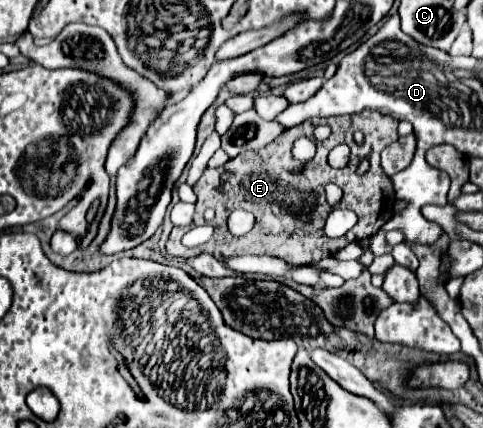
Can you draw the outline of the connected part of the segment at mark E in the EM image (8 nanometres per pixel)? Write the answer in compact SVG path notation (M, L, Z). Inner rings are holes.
M305 121L301 125L285 129L285 133L277 137L277 141L269 143L261 151L241 153L217 169L207 167L201 179L197 181L197 185L193 187L197 201L192 223L186 227L176 226L172 229L166 243L168 254L176 257L193 257L195 253L201 253L201 251L211 253L213 257L209 257L207 261L195 263L193 259L193 269L197 269L199 273L207 271L207 277L233 275L233 271L219 261L225 261L237 255L273 255L295 265L309 265L311 261L321 259L321 245L313 245L313 237L309 237L309 229L297 229L297 221L305 221L305 225L309 225L309 213L313 213L313 197L309 197L309 189L305 189L305 185L309 185L309 181L305 181L307 167L297 163L291 157L291 145L297 137L305 137ZM225 173L229 173L229 179L221 181ZM219 187L223 187L225 193L219 193ZM207 207L213 207L217 211L215 219L211 221L211 225L215 227L211 241L207 241L205 245L199 245L199 249L195 247L185 249L181 243L183 235L194 225L205 224L204 213ZM239 207L249 209L255 215L257 223L247 235L233 237L231 233L227 233L227 217L233 209L239 209Z

